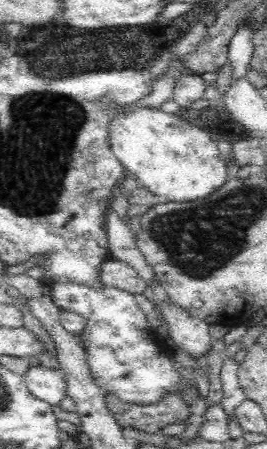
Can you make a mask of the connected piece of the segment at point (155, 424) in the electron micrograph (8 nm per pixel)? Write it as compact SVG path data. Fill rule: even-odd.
M107 394L106 405L121 429L135 427L143 433L159 433L166 425L185 422L190 415L188 399L179 394L152 406L122 405L113 394Z

